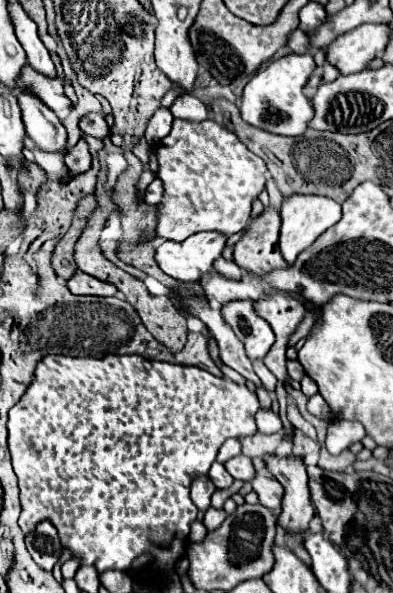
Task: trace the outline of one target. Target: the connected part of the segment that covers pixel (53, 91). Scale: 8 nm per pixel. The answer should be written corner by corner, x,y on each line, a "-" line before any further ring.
28,64
20,70
20,74
16,78
16,90
24,90
24,92
40,98
40,102
44,102
54,112
72,108
70,100
66,98
64,90
62,90
62,82
58,78
50,78
50,76
36,72

